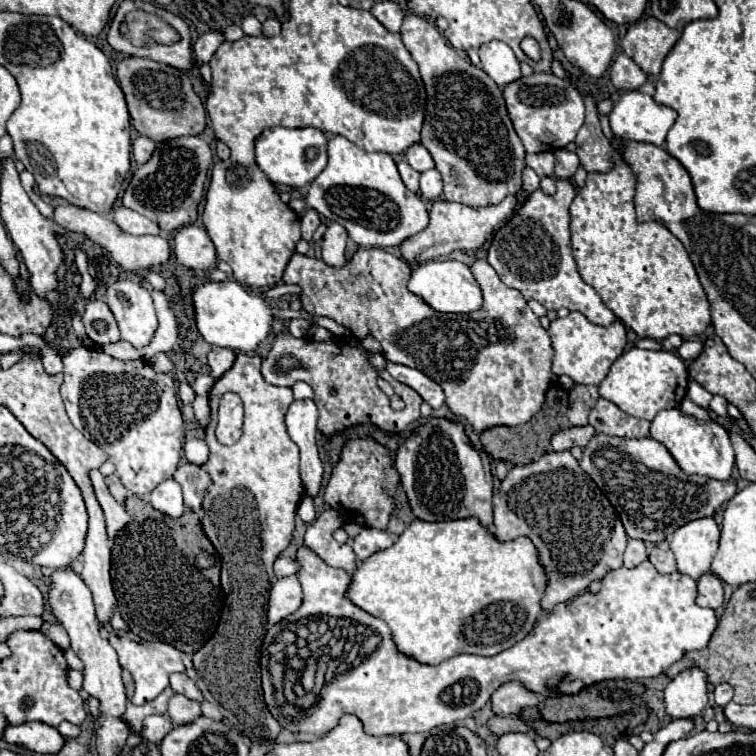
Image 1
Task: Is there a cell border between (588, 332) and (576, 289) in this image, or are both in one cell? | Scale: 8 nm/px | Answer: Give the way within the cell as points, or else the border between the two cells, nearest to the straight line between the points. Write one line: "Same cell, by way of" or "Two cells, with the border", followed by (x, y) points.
Two cells, with the border (571, 312), (583, 313), (585, 317), (589, 318), (589, 321), (604, 326), (610, 325), (611, 323), (613, 323), (613, 321), (615, 321), (616, 318)

